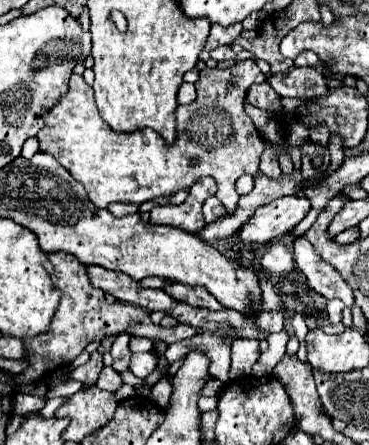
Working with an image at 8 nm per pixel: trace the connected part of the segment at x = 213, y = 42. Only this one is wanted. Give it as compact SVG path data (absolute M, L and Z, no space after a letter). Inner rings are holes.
M212 24L208 40L206 40L206 50L234 42L240 36L240 32L242 32L242 24L232 24L232 26L226 26L226 28Z

